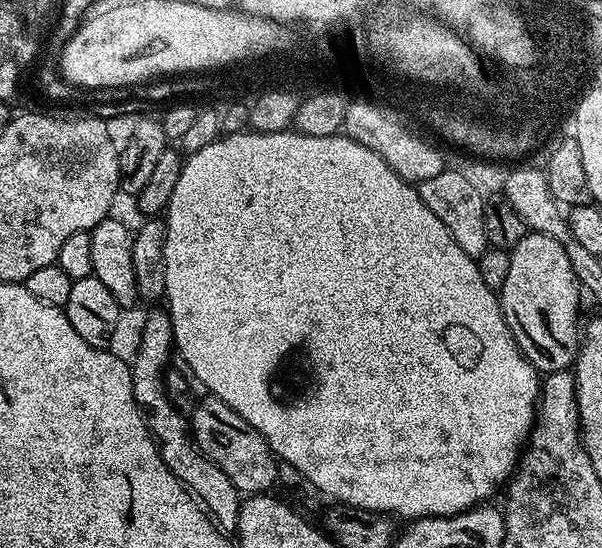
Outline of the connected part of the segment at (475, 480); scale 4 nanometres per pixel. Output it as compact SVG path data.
M245 130L245 131L242 131L242 132L229 132L229 133L227 133L227 134L224 134L224 135L221 135L221 137L220 137L220 139L219 139L219 140L215 140L215 141L214 141L214 142L210 142L210 146L202 146L202 150L198 150L198 151L197 151L197 152L193 152L193 153L191 153L191 155L189 155L189 156L188 156L188 157L187 157L187 159L185 159L185 161L184 161L184 169L183 169L183 170L182 170L182 174L178 174L178 186L174 186L174 194L170 194L170 202L169 202L169 203L168 203L168 206L167 206L167 209L166 209L166 227L165 227L165 229L164 229L164 265L165 265L165 266L166 266L166 286L165 286L165 287L164 287L164 296L165 296L165 297L166 297L166 301L167 301L167 300L168 300L168 305L166 305L166 311L167 311L167 314L168 314L168 317L169 317L169 318L171 318L171 320L172 320L172 339L173 339L173 341L174 341L174 348L175 348L175 351L176 351L176 352L177 352L177 353L178 353L178 356L181 356L181 358L182 358L182 359L184 359L184 360L185 360L185 362L186 362L186 363L188 363L188 365L186 365L186 368L187 368L187 371L189 371L189 372L193 372L193 373L194 373L194 374L196 374L196 375L197 375L197 376L198 376L198 379L199 379L199 381L203 381L203 382L204 382L204 383L205 383L205 384L206 384L206 386L207 386L207 387L208 387L208 391L209 391L209 393L211 393L211 395L213 395L213 396L217 396L217 397L218 397L218 398L219 398L219 400L221 400L221 401L222 401L222 402L226 402L226 403L227 403L227 404L228 404L228 405L230 405L230 407L232 407L232 408L233 408L233 410L234 410L234 411L236 411L236 412L237 412L237 413L238 413L238 414L242 414L242 418L246 418L246 422L250 422L250 426L254 426L254 430L258 430L258 434L262 434L262 435L263 435L263 436L264 436L264 437L265 437L265 438L266 438L266 442L267 442L267 443L268 443L268 445L269 445L269 446L270 446L270 447L271 447L271 448L272 448L272 451L273 451L273 453L275 453L275 455L276 455L276 456L277 456L277 457L279 457L279 459L280 459L280 460L281 460L281 461L284 461L284 462L286 462L286 463L289 463L289 464L290 464L290 466L296 466L296 467L297 467L297 468L298 468L298 470L300 470L300 471L301 471L301 474L302 474L302 475L304 475L304 479L305 479L305 481L307 481L307 483L308 483L308 484L310 484L310 483L312 483L312 484L313 484L313 486L314 486L314 487L316 487L316 488L317 488L317 490L318 490L318 491L320 491L320 492L325 492L325 494L326 494L326 495L328 495L328 496L333 496L333 498L334 498L334 499L336 499L336 500L333 500L333 501L336 501L336 502L339 502L339 503L340 503L340 504L341 504L341 505L344 505L344 506L347 506L347 507L349 507L349 508L361 508L361 509L362 509L362 510L366 510L366 511L367 511L367 512L383 512L383 513L385 513L385 514L387 514L387 515L389 515L389 516L391 516L391 517L393 517L393 518L401 518L401 517L400 517L400 516L405 516L405 518L404 518L404 520L405 520L405 521L408 521L408 522L411 522L411 521L414 521L414 520L416 520L416 519L418 519L418 517L419 517L419 516L449 516L449 515L450 515L450 514L458 514L458 513L459 513L459 512L461 512L461 511L462 511L462 510L470 510L470 509L471 509L471 508L474 508L474 507L476 507L476 505L477 505L477 504L483 504L483 503L485 503L485 502L488 502L488 501L491 501L491 500L492 500L492 499L493 499L493 498L492 498L492 497L491 497L491 496L492 496L492 495L494 495L494 494L495 494L495 492L496 492L496 487L498 487L498 486L499 486L499 484L500 484L500 483L501 483L501 484L500 484L500 487L501 487L501 485L503 485L503 484L504 484L504 483L505 483L505 481L507 481L507 480L508 480L508 479L509 479L509 477L511 477L511 475L512 475L512 473L513 473L513 472L515 472L515 470L516 470L516 465L517 465L517 463L518 463L518 461L519 461L519 459L520 459L520 457L521 457L521 455L522 455L522 449L523 449L523 448L524 448L524 447L525 447L525 444L526 444L526 441L527 441L527 439L528 439L528 437L529 437L529 435L530 435L530 433L531 433L531 431L532 431L532 426L533 426L533 423L534 423L534 417L535 417L535 414L536 414L536 406L537 406L537 403L538 403L538 397L539 397L539 395L540 395L540 385L541 385L541 383L542 383L542 380L541 380L541 377L540 377L540 376L539 376L539 375L538 375L538 373L537 373L537 370L536 370L536 367L534 367L534 365L532 365L532 364L531 364L531 362L530 362L530 361L528 361L528 359L527 359L527 358L526 358L526 357L525 357L525 356L524 356L524 355L523 355L523 354L522 354L522 353L521 353L521 352L520 352L520 348L519 348L519 346L518 346L518 345L516 345L516 340L515 340L515 339L514 339L514 337L513 337L513 336L512 336L512 331L510 331L510 330L509 330L509 328L508 328L508 324L507 324L507 322L506 322L506 321L505 321L505 320L504 320L504 311L503 311L503 310L501 310L501 309L500 309L500 297L499 297L499 295L497 295L497 293L496 293L496 292L495 292L495 291L493 291L493 289L491 289L491 288L488 288L488 287L487 287L487 286L486 286L486 282L482 282L482 274L481 274L481 273L480 273L480 265L479 265L479 263L477 263L477 261L476 261L476 260L475 260L475 259L473 259L473 257L471 257L471 256L468 256L468 255L467 255L467 254L466 254L466 250L462 250L462 246L458 246L458 242L454 242L454 238L453 238L453 237L452 237L452 235L451 235L451 234L450 234L450 230L446 230L446 226L442 226L442 221L441 221L441 220L440 220L440 219L438 219L438 218L437 218L437 216L435 216L435 214L433 214L433 213L432 213L432 211L431 211L431 210L430 210L430 206L426 206L426 202L422 202L422 198L421 198L421 197L420 197L420 193L419 193L419 191L417 191L417 189L416 189L416 188L415 188L415 187L413 187L413 185L412 185L412 184L411 184L411 183L409 183L409 181L406 181L406 180L404 180L404 179L402 179L402 177L400 177L400 175L399 175L399 174L398 174L398 173L396 173L396 172L395 172L395 171L394 171L394 170L390 170L390 166L386 166L386 162L385 162L385 161L384 161L384 159L382 159L382 158L381 158L381 156L379 156L379 155L378 155L378 154L374 154L374 150L370 150L370 149L369 149L369 148L367 148L367 147L366 147L366 146L362 146L362 145L361 145L361 144L360 144L360 143L359 143L359 142L358 142L358 141L357 141L357 140L353 140L353 139L352 139L352 137L351 137L351 136L349 136L349 135L347 135L347 134L337 134L337 135L335 135L335 136L327 136L327 137L326 137L326 138L314 138L314 137L313 137L313 136L303 136L303 134L301 134L301 133L300 133L300 132L297 132L297 131L295 131L295 130L289 130L289 131L286 131L286 132L275 132L275 133L274 133L274 134L266 134L266 133L265 133L265 132L253 132L253 131L251 131L251 130Z

